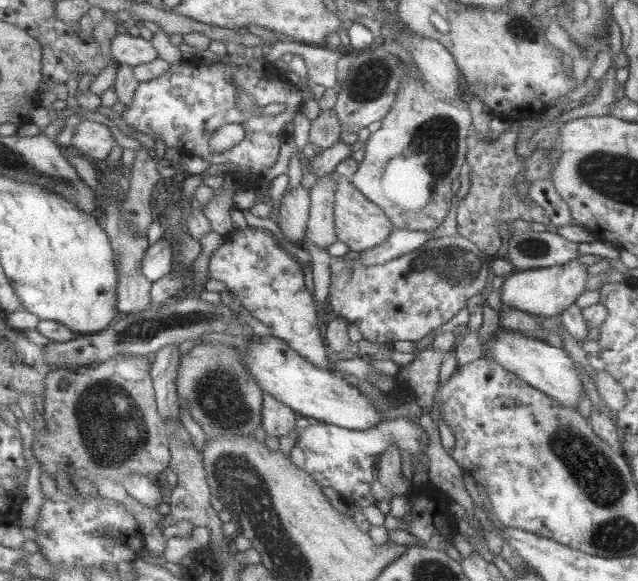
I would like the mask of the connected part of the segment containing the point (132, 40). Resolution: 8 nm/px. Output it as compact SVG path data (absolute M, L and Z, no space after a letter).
M121 31L111 43L113 57L119 64L132 67L154 61L158 56L157 48L153 42L139 36Z

